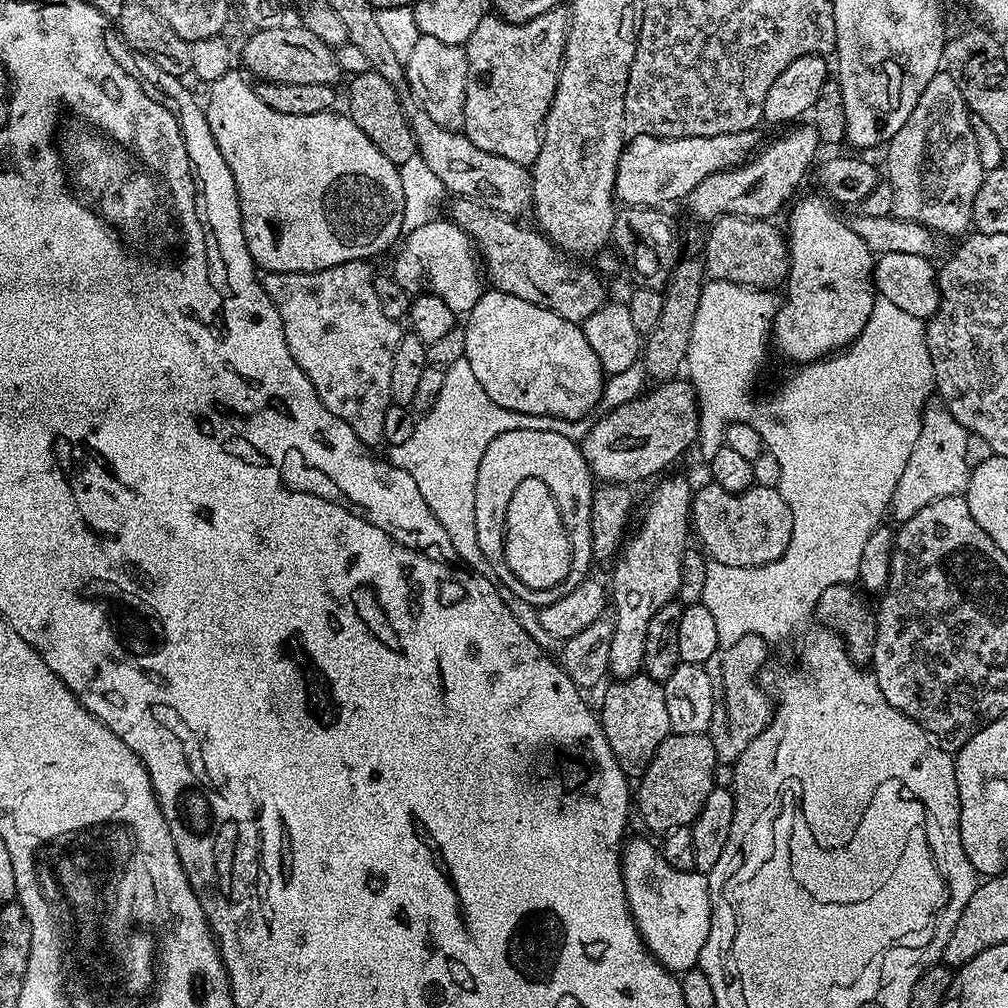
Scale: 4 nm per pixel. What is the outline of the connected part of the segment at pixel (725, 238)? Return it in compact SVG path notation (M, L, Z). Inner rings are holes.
M719 216L707 225L708 237L704 240L705 273L711 279L735 284L751 284L769 290L775 284L783 285L788 279L790 253L783 231L772 225L771 219L751 220L745 216Z

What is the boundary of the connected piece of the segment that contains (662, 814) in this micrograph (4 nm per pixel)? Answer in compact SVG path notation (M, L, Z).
M703 732L670 734L665 738L644 775L639 777L640 789L634 792L634 804L640 807L645 826L652 832L663 834L692 825L706 803L706 794L710 794L714 787L712 780L717 763L712 739Z

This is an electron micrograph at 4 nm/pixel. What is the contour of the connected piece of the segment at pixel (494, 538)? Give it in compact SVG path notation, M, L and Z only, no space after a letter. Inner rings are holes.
M506 430L486 446L482 462L478 462L478 482L474 486L474 522L478 533L478 546L486 554L486 562L492 567L491 575L527 604L535 604L537 609L546 607L562 595L560 588L534 590L518 578L506 566L506 510L518 482L526 478L542 478L554 494L566 526L566 538L570 538L570 554L573 561L588 560L594 556L592 534L592 501L594 499L594 477L588 469L583 447L577 441L550 430Z

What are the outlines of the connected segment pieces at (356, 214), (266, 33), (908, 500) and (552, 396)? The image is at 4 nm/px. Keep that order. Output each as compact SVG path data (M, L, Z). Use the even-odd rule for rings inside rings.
M236 70L222 74L222 78L218 78L218 82L214 82L207 89L208 104L205 103L203 109L206 122L210 126L210 134L214 134L214 142L218 146L222 158L226 158L226 166L230 166L230 174L234 174L234 186L238 194L238 206L242 218L242 234L246 238L246 246L250 250L252 261L256 263L257 269L264 272L317 272L346 262L368 260L373 258L372 256L378 255L379 252L386 251L388 247L391 249L402 236L400 228L402 226L403 198L398 166L394 162L390 162L390 158L386 158L386 154L382 154L382 150L378 150L378 146L374 146L374 142L370 142L370 138L366 138L366 134L362 134L362 130L358 130L358 126L351 116L347 114L339 116L339 111L336 110L322 114L306 114L305 116L302 114L278 114L278 110L270 110L270 106L266 106L266 102L262 102L262 98L258 98L255 87L251 83L248 85L247 82L249 83Z
M303 26L295 28L279 28L278 30L266 30L257 28L251 33L253 36L244 44L244 49L239 49L238 60L244 63L243 71L249 77L257 76L255 79L269 84L297 84L298 86L318 86L319 84L335 85L336 79L342 76L334 48L322 42L317 35Z
M939 398L927 400L924 403L922 414L922 430L918 434L918 442L910 454L910 462L906 462L906 470L902 470L902 478L898 478L898 486L894 486L894 498L890 505L891 515L897 516L897 521L908 520L922 506L930 506L930 502L938 502L938 498L950 498L951 496L964 496L968 490L968 478L970 469L966 462L966 438L968 431L950 415L944 406L944 401Z
M495 290L485 291L467 313L468 324L463 325L466 334L464 359L470 362L474 378L482 382L482 390L506 410L514 410L531 416L549 416L563 420L585 419L595 404L601 403L606 383L604 367L598 362L598 354L590 350L583 327L542 306L534 306L514 294Z

